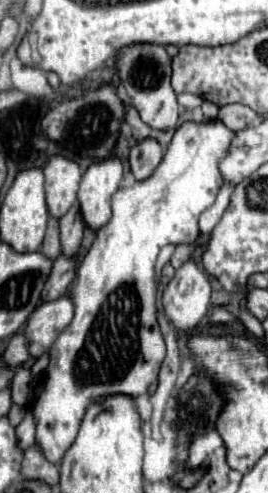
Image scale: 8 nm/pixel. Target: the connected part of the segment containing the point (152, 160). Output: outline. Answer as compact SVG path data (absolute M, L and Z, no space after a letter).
M143 140L139 144L135 144L129 152L129 166L131 166L131 172L135 176L135 180L147 180L153 172L155 172L155 166L159 166L163 158L163 152L161 152L161 146L157 140Z

